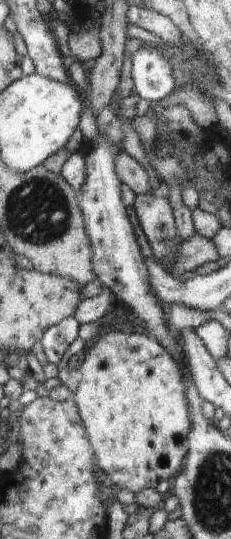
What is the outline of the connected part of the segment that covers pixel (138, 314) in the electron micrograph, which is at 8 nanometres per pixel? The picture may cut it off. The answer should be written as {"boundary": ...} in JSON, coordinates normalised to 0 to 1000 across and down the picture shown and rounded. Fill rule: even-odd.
{"boundary":[[[433,249],[424,265],[403,269],[398,282],[368,291],[372,332],[338,362],[338,377],[364,397],[368,421],[381,425],[385,443],[403,456],[403,495],[416,516],[459,529],[519,558],[571,592],[597,590],[623,599],[623,609],[658,625],[732,651],[762,673],[788,679],[810,673],[797,664],[779,633],[723,596],[710,594],[710,579],[688,568],[680,551],[654,538],[645,523],[645,499],[619,481],[623,469],[597,455],[580,423],[563,414],[550,388],[519,365],[524,334],[511,332],[494,301],[506,284],[519,282],[476,269]]]}

